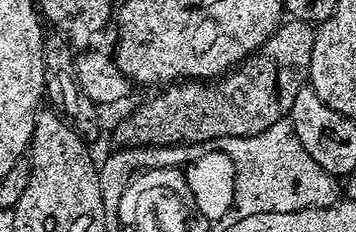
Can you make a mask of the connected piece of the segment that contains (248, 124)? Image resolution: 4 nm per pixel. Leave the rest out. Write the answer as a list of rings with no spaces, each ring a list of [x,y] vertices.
[[[282,20],[256,53],[250,53],[244,64],[216,83],[209,79],[182,79],[154,92],[157,94],[150,101],[143,102],[122,123],[122,142],[179,145],[218,137],[253,137],[267,131],[276,121],[288,118],[295,95],[306,88],[311,47],[315,47],[315,29],[310,22]]]

